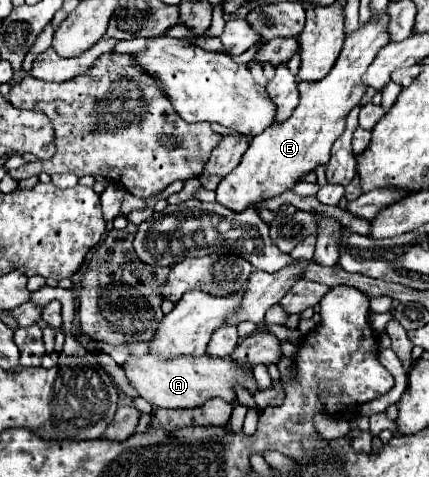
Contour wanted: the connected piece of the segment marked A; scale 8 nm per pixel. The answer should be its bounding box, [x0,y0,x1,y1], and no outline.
[124,355,260,409]

